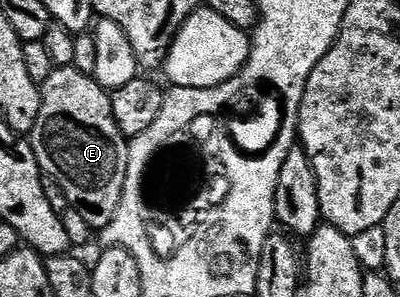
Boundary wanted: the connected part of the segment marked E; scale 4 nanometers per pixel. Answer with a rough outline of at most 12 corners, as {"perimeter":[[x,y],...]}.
{"perimeter":[[72,66],[41,83],[30,147],[100,232],[130,143],[110,94]]}

